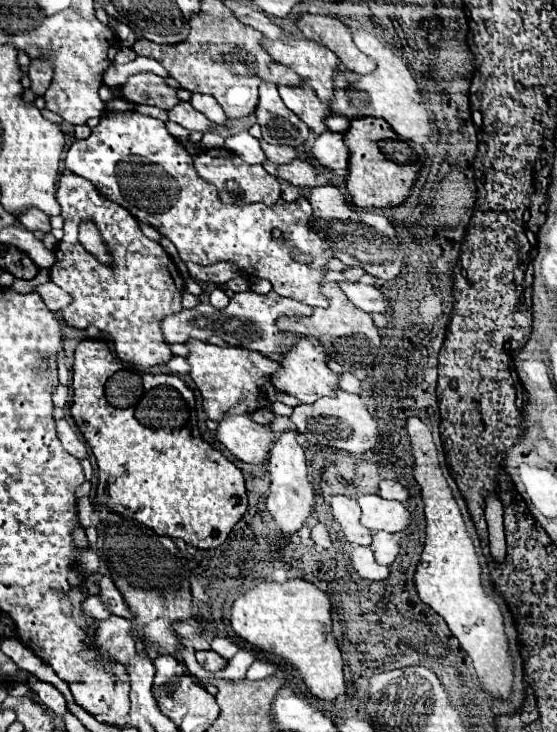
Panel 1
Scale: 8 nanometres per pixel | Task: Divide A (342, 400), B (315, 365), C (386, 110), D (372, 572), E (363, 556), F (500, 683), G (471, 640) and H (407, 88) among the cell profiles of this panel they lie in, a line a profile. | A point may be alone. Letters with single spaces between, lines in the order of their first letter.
A
B
C H
D E
F G

